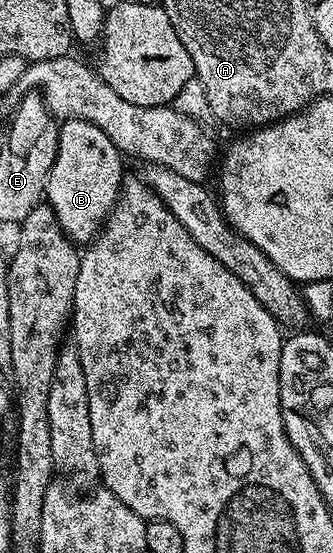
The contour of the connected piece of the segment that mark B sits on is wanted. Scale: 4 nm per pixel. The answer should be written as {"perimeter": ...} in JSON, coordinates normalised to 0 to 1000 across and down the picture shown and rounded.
{"perimeter":[[[198,217],[177,228],[180,241],[162,246],[162,300],[132,338],[138,367],[162,380],[174,409],[186,409],[207,434],[231,445],[261,445],[288,432],[360,356],[360,336],[378,324],[375,291],[342,257],[330,257],[282,221]]]}

